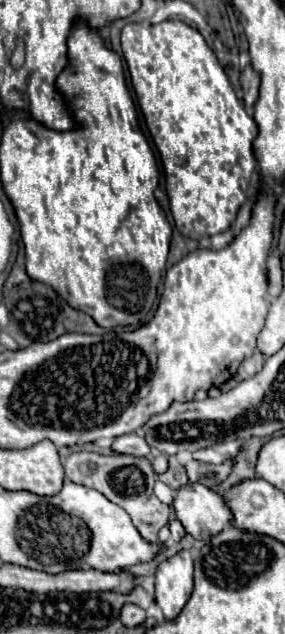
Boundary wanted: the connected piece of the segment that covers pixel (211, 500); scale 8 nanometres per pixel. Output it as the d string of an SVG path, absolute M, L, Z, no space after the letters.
M199 482L177 490L173 510L185 532L203 542L211 540L233 520L221 496Z

